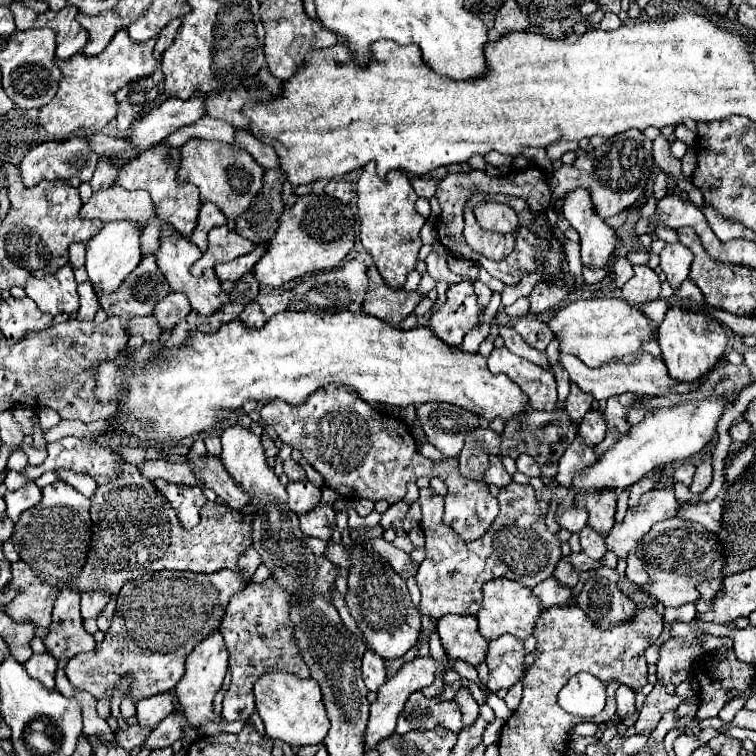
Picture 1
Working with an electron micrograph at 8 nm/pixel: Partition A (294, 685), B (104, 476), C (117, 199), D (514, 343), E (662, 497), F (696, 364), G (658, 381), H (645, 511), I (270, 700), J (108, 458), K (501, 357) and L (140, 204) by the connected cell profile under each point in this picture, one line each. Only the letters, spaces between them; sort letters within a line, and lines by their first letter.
A I
B J
C L
D
E H
F
G
K

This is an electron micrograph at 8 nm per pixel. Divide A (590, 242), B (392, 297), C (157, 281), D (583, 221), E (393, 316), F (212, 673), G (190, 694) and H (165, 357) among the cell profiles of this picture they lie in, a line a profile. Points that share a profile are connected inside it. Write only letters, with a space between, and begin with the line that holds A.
A D
B E
C
F G
H

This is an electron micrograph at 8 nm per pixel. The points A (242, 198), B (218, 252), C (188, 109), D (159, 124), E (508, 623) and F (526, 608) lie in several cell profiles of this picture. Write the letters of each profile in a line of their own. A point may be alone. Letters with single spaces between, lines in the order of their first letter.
A
B
C D
E F

